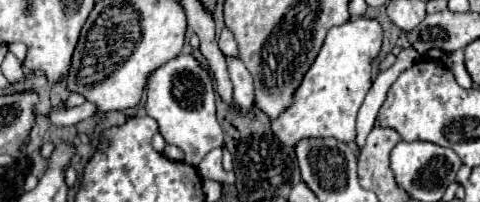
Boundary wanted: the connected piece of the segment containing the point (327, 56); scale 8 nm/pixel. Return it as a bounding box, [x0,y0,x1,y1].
[271,17,383,147]

